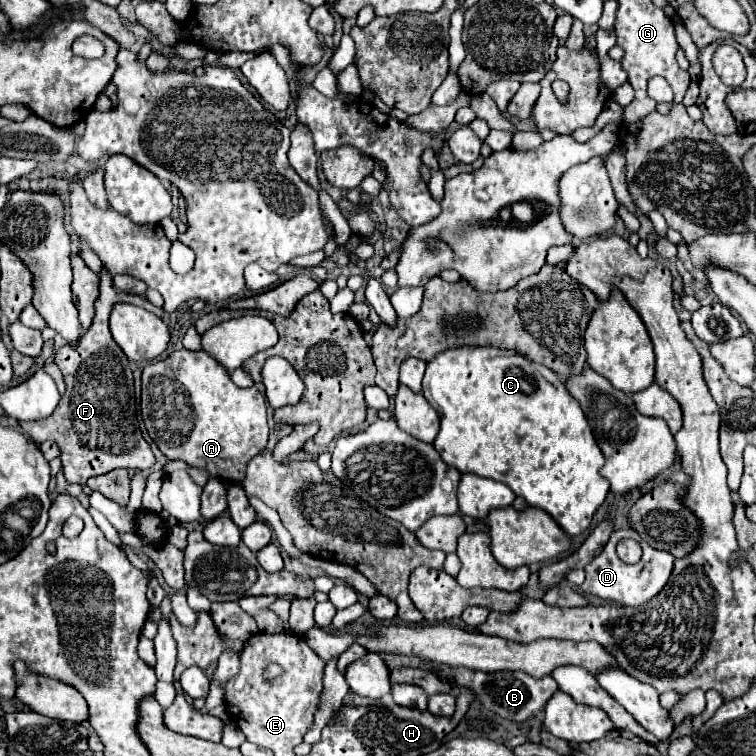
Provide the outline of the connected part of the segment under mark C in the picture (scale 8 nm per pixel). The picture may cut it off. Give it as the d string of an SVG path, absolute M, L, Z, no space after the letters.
M456 348L440 352L428 362L422 394L440 412L440 432L434 448L446 464L460 472L472 472L506 484L530 506L546 510L570 536L578 536L588 528L594 512L608 496L610 484L598 474L604 456L578 400L570 396L564 378L516 352L500 354L494 348Z

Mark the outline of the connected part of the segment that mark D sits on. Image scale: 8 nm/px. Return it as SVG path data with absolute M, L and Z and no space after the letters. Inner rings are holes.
M628 528L628 530L616 530L616 532L612 532L612 536L606 542L606 546L602 548L602 552L584 568L586 570L586 580L584 580L584 584L580 588L582 588L584 594L592 594L596 598L610 600L610 602L616 602L620 606L634 608L634 606L642 606L644 602L652 600L668 584L672 568L674 568L674 556L672 554L652 548L632 528ZM622 538L634 538L636 542L642 544L642 552L644 554L642 554L640 562L636 562L636 564L630 566L630 564L624 564L616 556L616 544Z

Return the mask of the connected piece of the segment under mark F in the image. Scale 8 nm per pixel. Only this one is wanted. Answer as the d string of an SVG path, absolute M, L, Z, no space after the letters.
M106 266L100 272L100 296L94 304L96 314L92 326L78 338L78 344L64 344L56 352L56 364L64 376L66 392L54 414L40 422L20 422L22 430L38 444L50 440L60 448L62 472L72 484L86 484L88 478L106 474L114 468L142 468L148 470L156 464L150 444L142 438L136 420L134 380L124 352L114 344L108 330L108 316L114 302L130 302L142 306L158 316L162 308L152 306L144 296L118 292L112 284L112 276Z

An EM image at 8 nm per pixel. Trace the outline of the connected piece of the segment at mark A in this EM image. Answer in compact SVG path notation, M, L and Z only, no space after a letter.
M176 350L164 360L146 364L142 370L142 420L160 452L170 460L182 460L192 468L206 470L210 476L220 478L224 482L240 482L246 474L248 462L266 448L266 416L268 414L264 396L254 386L238 388L230 380L228 372L204 350Z

